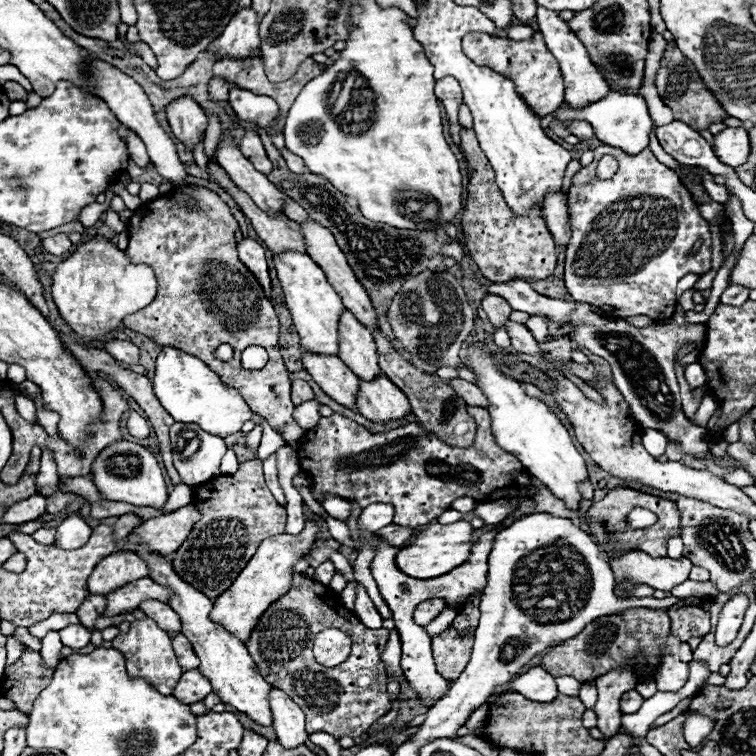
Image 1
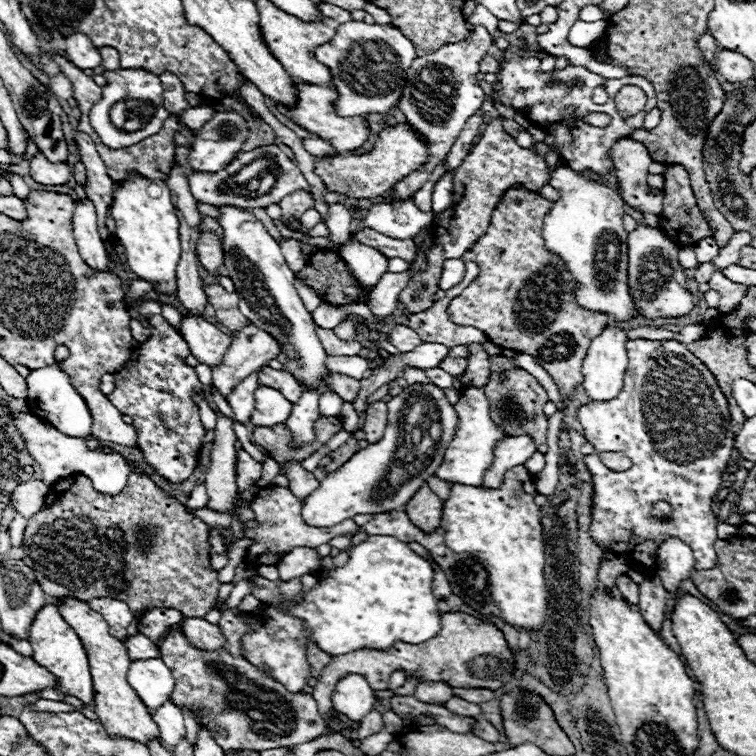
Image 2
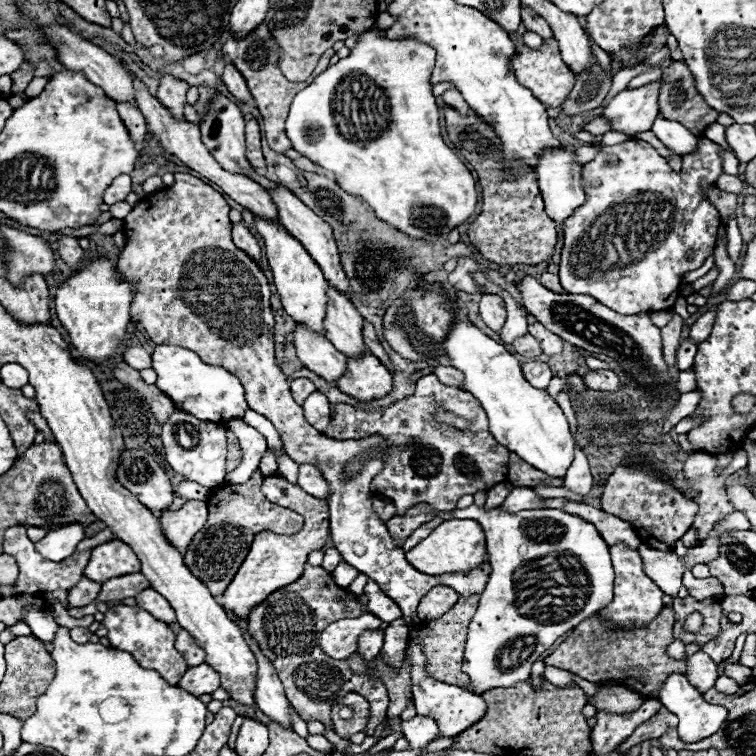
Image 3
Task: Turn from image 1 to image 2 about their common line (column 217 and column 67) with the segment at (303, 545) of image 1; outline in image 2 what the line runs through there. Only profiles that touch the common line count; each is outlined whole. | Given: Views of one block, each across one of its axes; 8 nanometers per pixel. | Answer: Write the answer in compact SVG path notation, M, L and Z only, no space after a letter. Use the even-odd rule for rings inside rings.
M58 598L60 614L62 618L80 634L80 640L84 642L84 650L88 654L90 672L92 672L92 684L94 684L94 712L100 720L100 724L108 730L108 734L116 738L132 738L140 744L148 744L152 740L160 740L160 730L152 722L144 702L140 696L132 690L126 676L130 670L130 658L126 654L126 648L120 640L108 634L108 624L104 618L94 612L86 602L80 602L76 598Z

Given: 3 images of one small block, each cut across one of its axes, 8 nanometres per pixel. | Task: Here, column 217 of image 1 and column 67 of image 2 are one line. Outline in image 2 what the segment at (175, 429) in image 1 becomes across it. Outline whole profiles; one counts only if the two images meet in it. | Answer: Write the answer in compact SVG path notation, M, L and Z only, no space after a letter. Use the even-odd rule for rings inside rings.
M22 412L20 416L16 416L14 426L20 430L30 456L40 464L42 470L42 482L46 486L52 486L54 482L68 478L70 474L84 474L92 480L94 490L100 490L102 494L120 494L124 490L124 486L128 484L128 478L132 472L140 474L140 466L136 466L134 462L126 460L122 454L118 452L100 452L100 450L88 450L86 448L86 440L84 438L68 438L66 434L60 434L54 426L48 426L48 422L44 422L42 418L36 418L36 414Z

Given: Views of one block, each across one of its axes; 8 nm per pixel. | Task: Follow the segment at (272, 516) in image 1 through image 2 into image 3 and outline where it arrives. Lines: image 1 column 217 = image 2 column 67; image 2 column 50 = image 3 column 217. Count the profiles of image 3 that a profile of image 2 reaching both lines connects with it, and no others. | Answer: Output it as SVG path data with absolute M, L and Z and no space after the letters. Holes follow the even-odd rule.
M256 470L244 484L222 482L212 490L212 494L206 500L210 516L204 524L204 544L200 544L200 540L196 538L184 554L184 562L192 570L192 574L196 574L196 578L200 578L200 582L204 582L210 588L214 596L224 594L224 590L236 576L236 570L242 566L258 532L270 530L274 534L296 534L296 530L302 528L302 516L270 502L262 494L262 482L264 476L260 474L260 470Z

